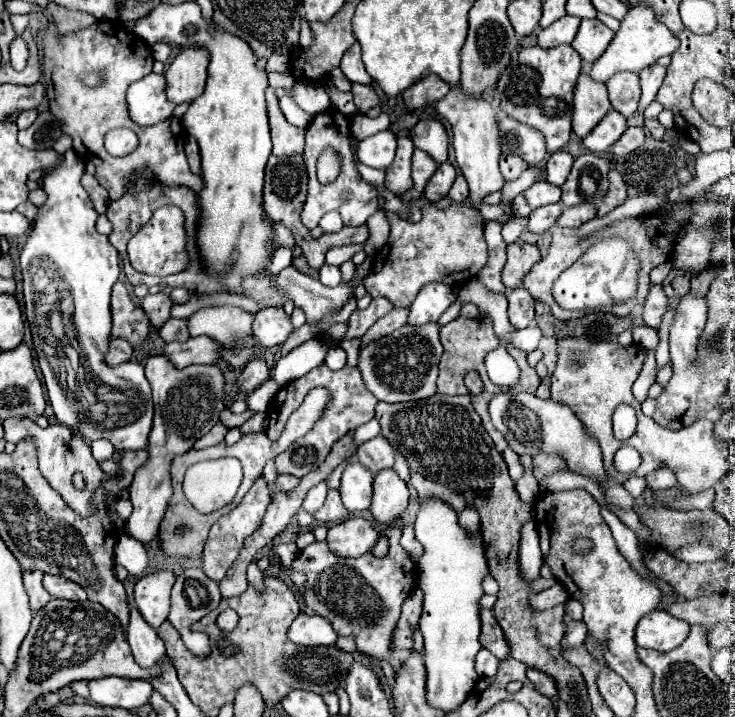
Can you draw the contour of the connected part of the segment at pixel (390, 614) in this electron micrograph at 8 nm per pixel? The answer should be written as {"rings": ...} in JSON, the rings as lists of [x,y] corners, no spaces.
{"rings":[[[388,525],[382,535],[390,539],[390,553],[384,559],[376,559],[372,555],[356,559],[338,557],[328,549],[326,541],[314,541],[300,551],[290,569],[306,575],[306,587],[300,593],[306,609],[324,617],[338,637],[354,637],[356,649],[364,655],[384,659],[388,663],[400,663],[392,657],[392,635],[400,619],[402,603],[412,587],[416,587],[416,581],[412,579],[416,577],[412,575],[416,563],[400,545],[400,525]]]}

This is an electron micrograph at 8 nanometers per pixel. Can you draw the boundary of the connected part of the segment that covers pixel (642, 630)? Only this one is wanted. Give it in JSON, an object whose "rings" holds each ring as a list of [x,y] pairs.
{"rings":[[[656,609],[644,615],[636,627],[636,645],[656,651],[676,649],[688,635],[688,623]]]}

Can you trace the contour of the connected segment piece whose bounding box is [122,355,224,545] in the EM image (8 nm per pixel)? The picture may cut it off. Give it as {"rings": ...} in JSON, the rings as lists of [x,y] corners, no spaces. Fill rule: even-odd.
{"rings":[[[154,355],[146,361],[146,379],[152,387],[152,399],[156,407],[154,427],[148,441],[150,459],[134,475],[130,485],[130,501],[134,505],[132,515],[122,527],[122,533],[148,545],[158,535],[158,525],[164,515],[164,507],[172,495],[172,485],[168,479],[170,461],[176,455],[192,449],[192,443],[206,435],[216,423],[218,415],[224,409],[224,377],[216,365],[192,365],[186,369],[174,369],[164,355]]]}

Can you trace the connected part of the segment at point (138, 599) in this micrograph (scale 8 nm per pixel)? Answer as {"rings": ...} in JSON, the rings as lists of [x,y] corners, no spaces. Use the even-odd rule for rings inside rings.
{"rings":[[[170,569],[154,571],[144,575],[134,587],[134,603],[142,613],[144,621],[158,629],[170,611],[170,589],[176,577]]]}

